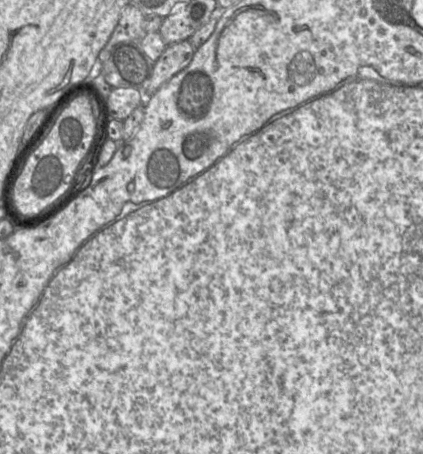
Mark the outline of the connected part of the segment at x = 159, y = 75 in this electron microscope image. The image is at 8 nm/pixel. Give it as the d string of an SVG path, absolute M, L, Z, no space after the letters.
M189 40L167 45L154 63L151 77L143 88L145 97L155 93L175 74L186 68L192 61L195 50Z

